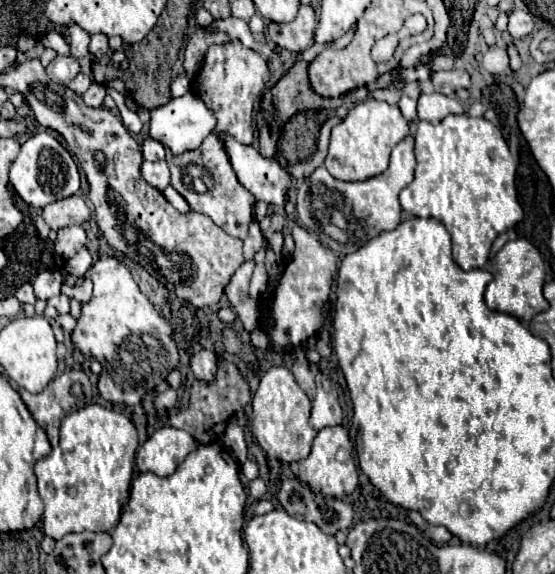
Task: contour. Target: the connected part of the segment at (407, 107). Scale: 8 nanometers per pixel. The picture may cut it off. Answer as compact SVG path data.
M402 95L402 97L400 97L398 107L402 109L402 113L404 113L404 117L406 117L408 121L414 121L414 119L416 119L416 101L410 99L408 95Z

